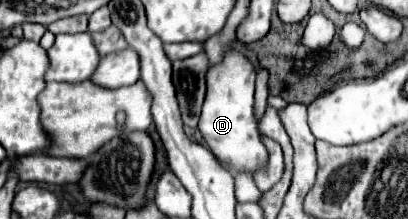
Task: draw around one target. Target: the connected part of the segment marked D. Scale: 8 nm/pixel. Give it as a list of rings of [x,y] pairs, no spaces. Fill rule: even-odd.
[[[227,50],[219,64],[207,70],[207,94],[199,120],[199,130],[211,152],[227,162],[235,172],[255,172],[265,164],[267,152],[261,144],[259,130],[253,118],[253,94],[255,94],[255,66],[241,50]]]

